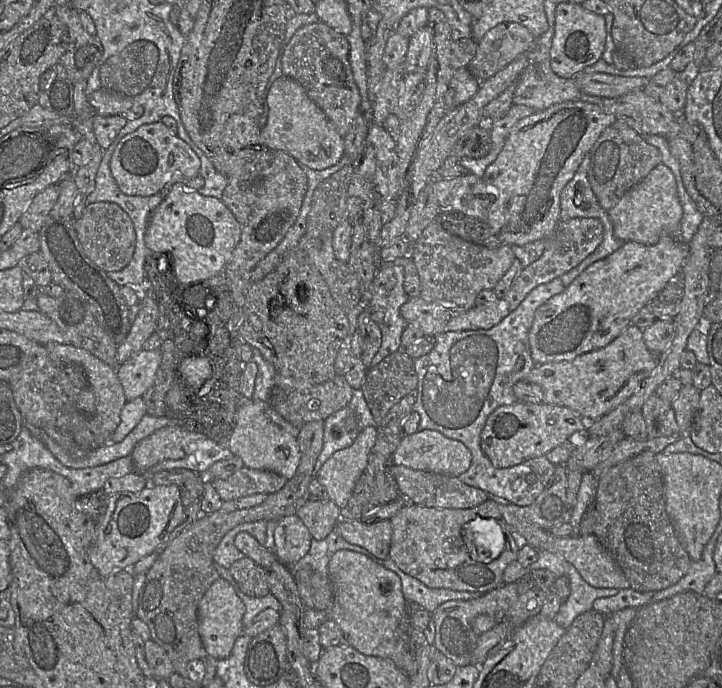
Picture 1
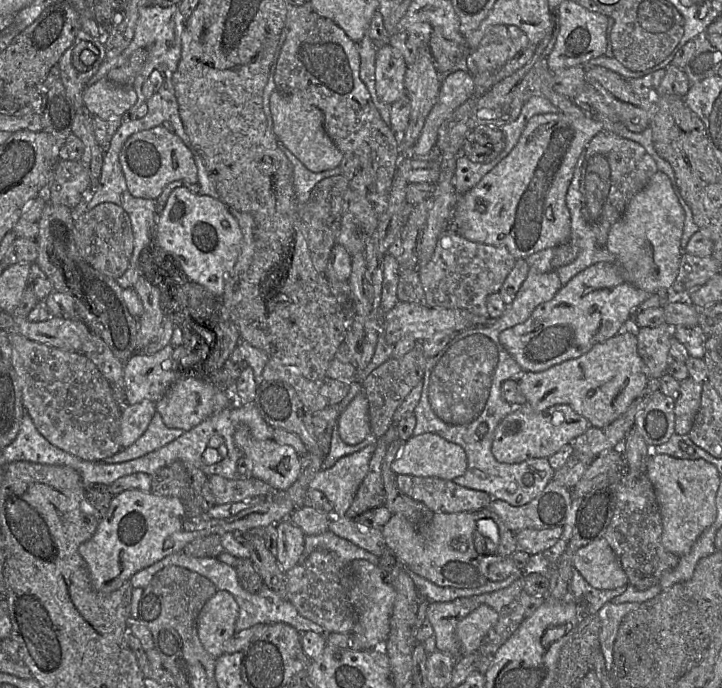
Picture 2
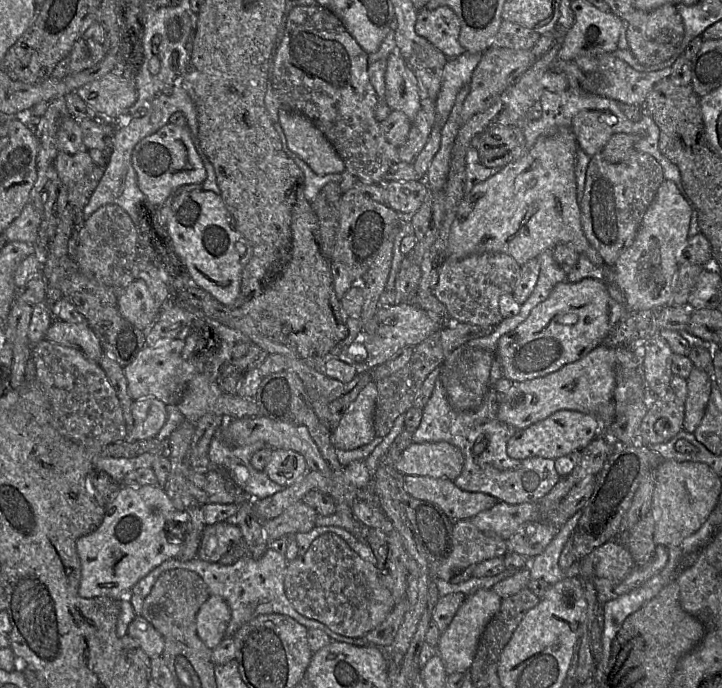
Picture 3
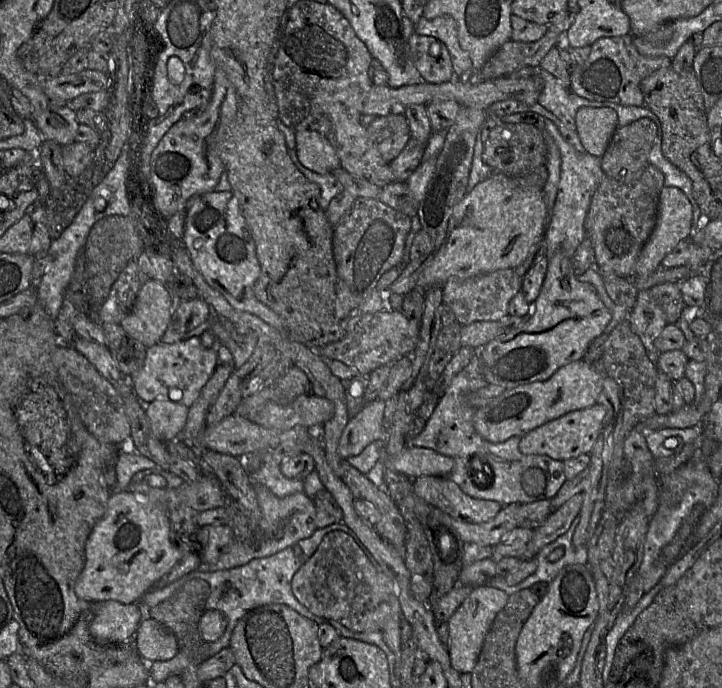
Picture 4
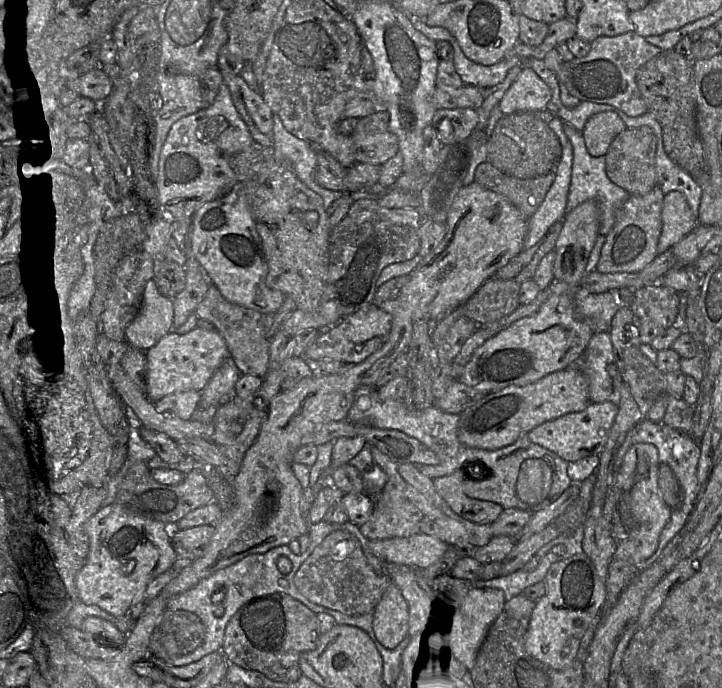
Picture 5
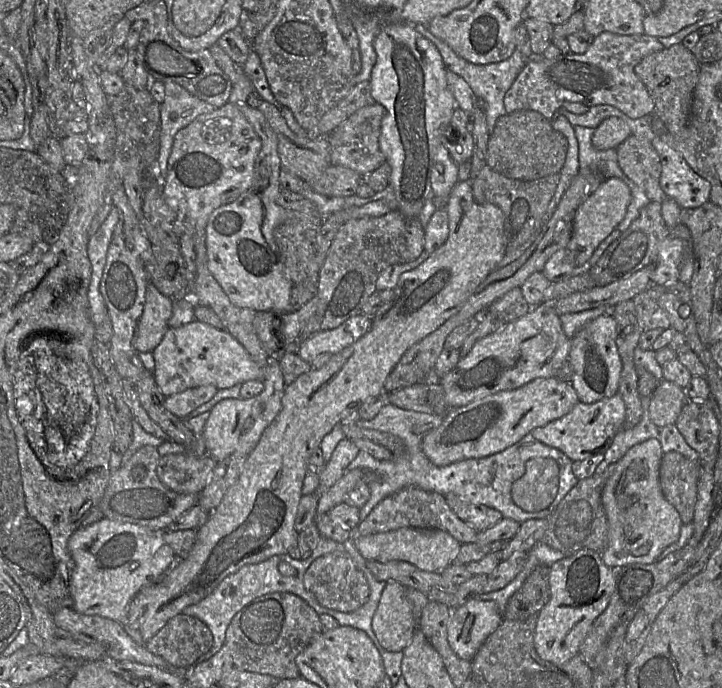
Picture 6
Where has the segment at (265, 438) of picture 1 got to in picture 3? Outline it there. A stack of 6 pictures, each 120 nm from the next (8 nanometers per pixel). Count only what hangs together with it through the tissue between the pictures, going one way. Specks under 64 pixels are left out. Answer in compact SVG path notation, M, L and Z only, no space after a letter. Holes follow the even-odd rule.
M273 449L263 470L270 480L283 488L296 483L307 471L304 457L287 449Z

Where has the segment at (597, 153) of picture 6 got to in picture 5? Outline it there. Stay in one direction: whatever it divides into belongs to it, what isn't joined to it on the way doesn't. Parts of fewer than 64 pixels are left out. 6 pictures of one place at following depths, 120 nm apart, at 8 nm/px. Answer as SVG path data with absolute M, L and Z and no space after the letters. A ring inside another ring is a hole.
M563 123L563 125L564 132L573 147L572 174L566 212L570 212L587 200L595 200L599 208L599 235L606 236L615 223L617 210L631 194L608 178L605 171L605 156L593 157L589 154L581 131L576 130L569 123Z

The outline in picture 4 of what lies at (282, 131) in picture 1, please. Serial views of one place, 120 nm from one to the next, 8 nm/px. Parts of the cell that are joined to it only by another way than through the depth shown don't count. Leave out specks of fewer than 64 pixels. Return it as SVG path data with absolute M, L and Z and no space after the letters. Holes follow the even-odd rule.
M311 129L296 131L295 139L297 157L305 168L327 174L340 167L335 149L319 132Z

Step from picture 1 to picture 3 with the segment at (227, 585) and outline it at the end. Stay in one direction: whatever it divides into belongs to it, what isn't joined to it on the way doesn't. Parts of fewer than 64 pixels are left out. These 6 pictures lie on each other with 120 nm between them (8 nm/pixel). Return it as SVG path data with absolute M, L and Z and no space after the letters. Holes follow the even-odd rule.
M211 595L198 611L197 634L211 650L225 638L230 618L229 605L222 597L216 595Z

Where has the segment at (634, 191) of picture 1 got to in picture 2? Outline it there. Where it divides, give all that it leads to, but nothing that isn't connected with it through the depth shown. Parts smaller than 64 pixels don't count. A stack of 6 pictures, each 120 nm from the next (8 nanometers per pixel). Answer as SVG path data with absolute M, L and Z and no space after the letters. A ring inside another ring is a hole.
M658 170L648 184L629 201L621 218L608 232L606 248L615 255L624 280L650 294L670 291L683 255L681 238L684 222L685 212L671 180Z

